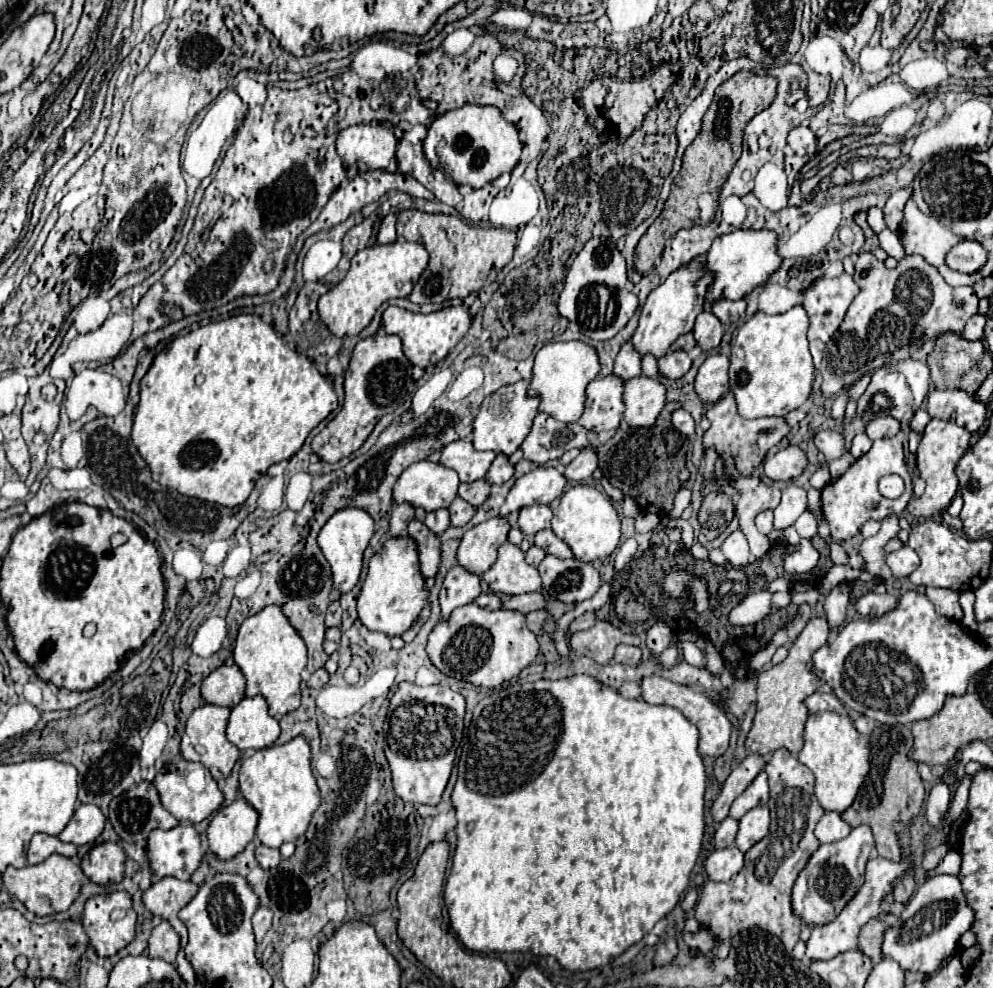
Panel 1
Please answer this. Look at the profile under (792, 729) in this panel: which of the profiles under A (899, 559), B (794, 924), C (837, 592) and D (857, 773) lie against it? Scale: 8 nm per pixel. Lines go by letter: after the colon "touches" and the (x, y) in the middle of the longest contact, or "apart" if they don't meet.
A: apart
B: touches (782, 747)
C: touches (827, 621)
D: touches (802, 734)

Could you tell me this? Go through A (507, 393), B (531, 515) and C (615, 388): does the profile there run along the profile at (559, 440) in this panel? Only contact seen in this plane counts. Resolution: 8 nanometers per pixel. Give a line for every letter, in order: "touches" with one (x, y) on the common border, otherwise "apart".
A: touches (529, 430)
B: apart
C: touches (583, 426)

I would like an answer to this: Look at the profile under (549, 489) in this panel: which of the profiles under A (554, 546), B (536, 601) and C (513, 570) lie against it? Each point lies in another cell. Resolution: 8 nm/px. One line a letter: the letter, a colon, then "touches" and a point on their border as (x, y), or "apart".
A: apart
B: apart
C: apart

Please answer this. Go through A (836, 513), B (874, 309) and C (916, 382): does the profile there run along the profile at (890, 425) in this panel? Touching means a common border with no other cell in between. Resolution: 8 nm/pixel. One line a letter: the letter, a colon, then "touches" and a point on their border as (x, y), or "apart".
A: touches (888, 437)
B: apart
C: touches (891, 417)

